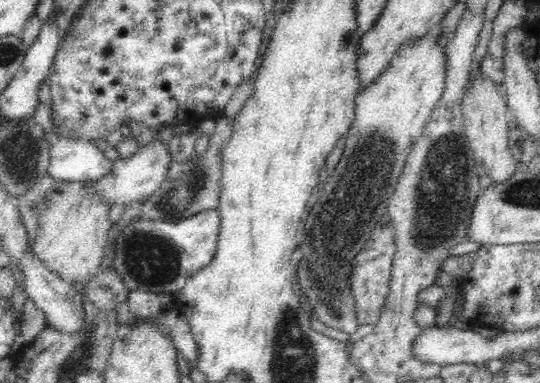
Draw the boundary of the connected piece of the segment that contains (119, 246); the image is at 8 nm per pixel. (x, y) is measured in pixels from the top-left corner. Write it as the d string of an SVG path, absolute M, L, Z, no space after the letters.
M216 209L204 210L199 214L177 221L151 220L141 216L138 220L128 222L122 228L117 228L114 225L108 233L110 243L113 243L111 259L113 260L114 270L118 273L118 276L121 276L128 292L151 291L172 294L180 291L186 284L185 282L195 272L198 272L210 262L217 247L218 230L220 230L220 218Z

